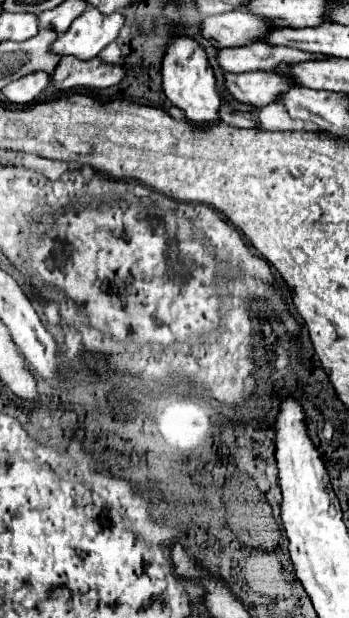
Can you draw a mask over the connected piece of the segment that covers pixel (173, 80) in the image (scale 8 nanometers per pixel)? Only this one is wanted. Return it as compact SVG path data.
M174 36L168 44L164 62L162 62L162 78L164 78L164 94L166 98L186 114L190 124L216 124L220 120L220 94L216 90L214 72L206 60L206 52L198 42L184 36Z

